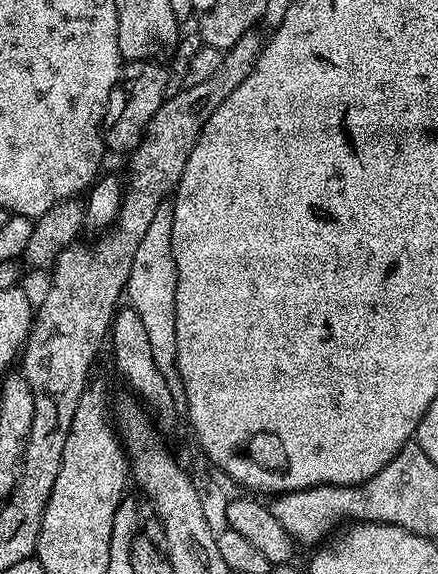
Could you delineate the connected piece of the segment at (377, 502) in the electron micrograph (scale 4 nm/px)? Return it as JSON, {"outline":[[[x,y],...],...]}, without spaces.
{"outline":[[[414,441],[408,443],[399,450],[397,457],[393,457],[393,461],[389,461],[389,465],[385,465],[385,469],[381,469],[381,473],[355,487],[308,487],[306,491],[289,491],[280,494],[272,498],[275,500],[270,500],[269,503],[273,517],[277,517],[278,523],[285,528],[285,533],[289,533],[299,545],[319,542],[322,544],[324,542],[322,539],[334,529],[335,523],[343,523],[346,519],[357,519],[353,521],[364,523],[393,523],[397,527],[411,531],[411,493],[415,493],[411,491],[411,475],[421,477],[422,451],[418,443]]]}

